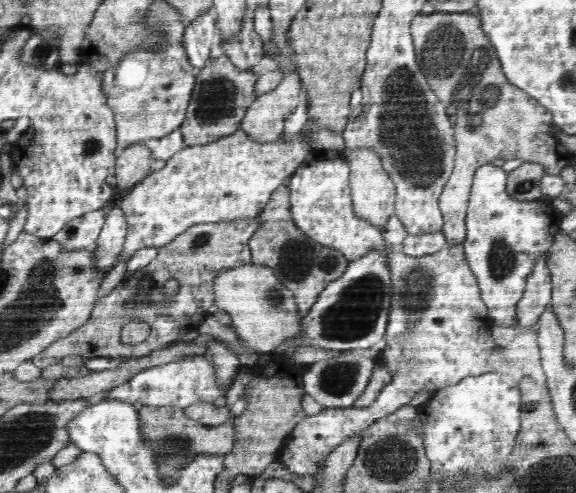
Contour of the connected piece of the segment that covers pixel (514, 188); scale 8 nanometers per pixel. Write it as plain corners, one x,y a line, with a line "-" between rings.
524,162
517,169
508,172
506,193
514,200
536,200
542,198
540,180
546,176
543,164

